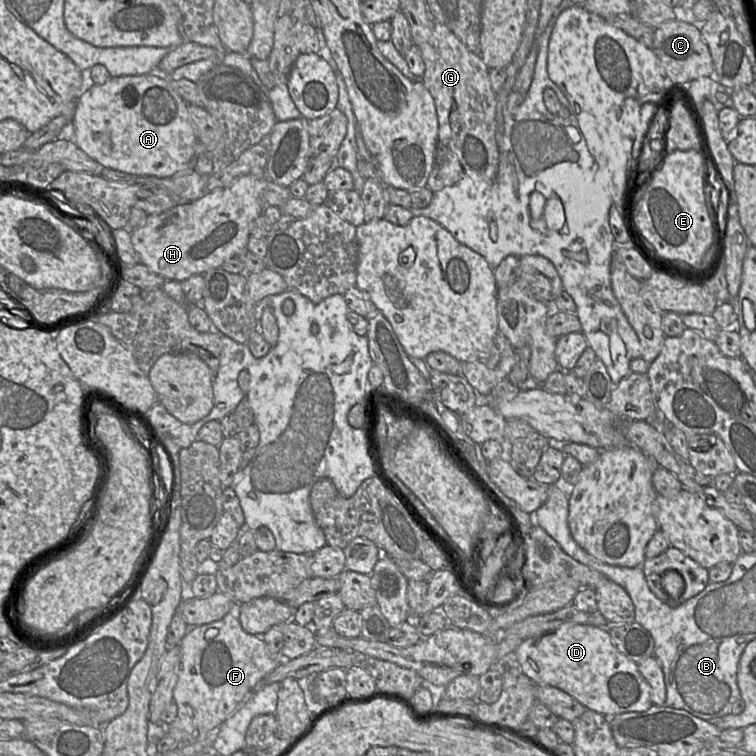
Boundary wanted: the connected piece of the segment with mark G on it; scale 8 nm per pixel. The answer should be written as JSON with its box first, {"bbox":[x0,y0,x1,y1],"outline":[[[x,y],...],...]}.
{"bbox":[418,21,499,192],"outline":[[[435,21],[430,39],[418,46],[425,64],[421,81],[431,93],[438,118],[438,141],[433,169],[427,181],[427,187],[437,192],[456,184],[464,177],[492,182],[499,166],[499,146],[497,142],[496,93],[489,79],[490,69],[479,55],[469,51],[445,25]]]}

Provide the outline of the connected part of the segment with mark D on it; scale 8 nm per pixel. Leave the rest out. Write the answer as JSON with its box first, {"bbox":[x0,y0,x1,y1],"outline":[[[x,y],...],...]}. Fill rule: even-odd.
{"bbox":[514,623,653,717],"outline":[[[568,623],[523,640],[514,655],[522,672],[536,685],[559,688],[586,709],[605,717],[644,712],[653,705],[651,687],[640,674],[638,664],[617,650],[606,628]]]}

